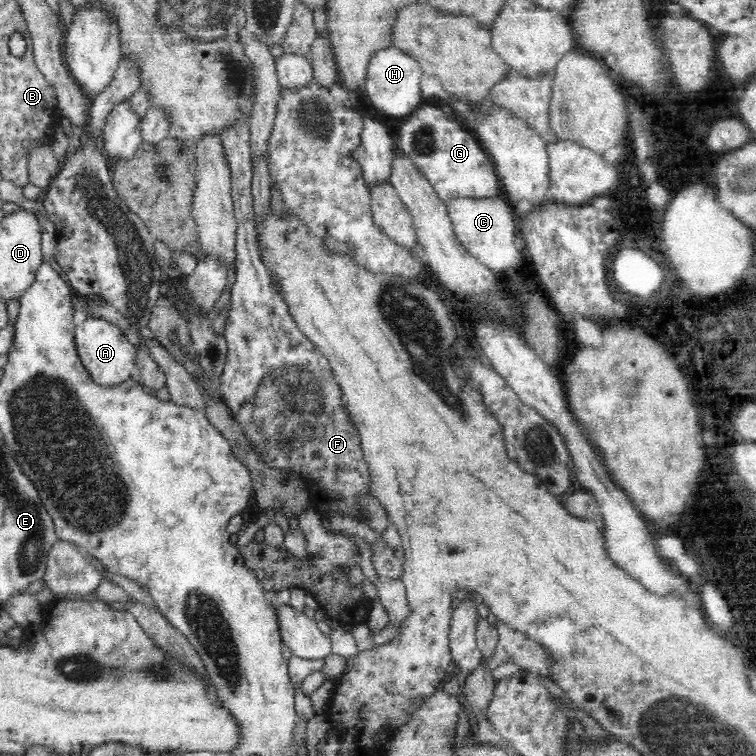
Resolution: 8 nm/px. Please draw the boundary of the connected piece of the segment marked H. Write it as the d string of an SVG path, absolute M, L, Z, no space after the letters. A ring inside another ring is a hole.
M394 46L384 48L375 52L370 59L363 87L364 94L376 110L388 116L405 116L416 110L422 102L422 90L420 89L422 76L423 70L416 59Z

